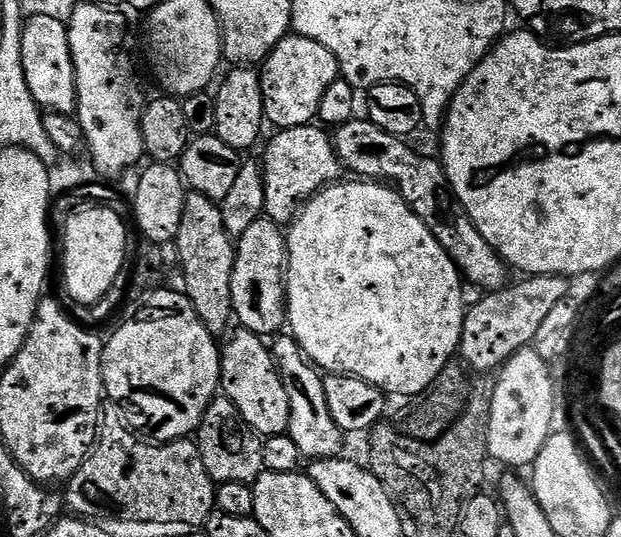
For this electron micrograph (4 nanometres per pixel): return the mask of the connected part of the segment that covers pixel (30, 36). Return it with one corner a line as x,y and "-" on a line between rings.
33,16
24,21
21,29
23,38
23,70
35,102
42,109
59,114
72,115
77,107
77,79
71,58
69,29
66,21
53,16

